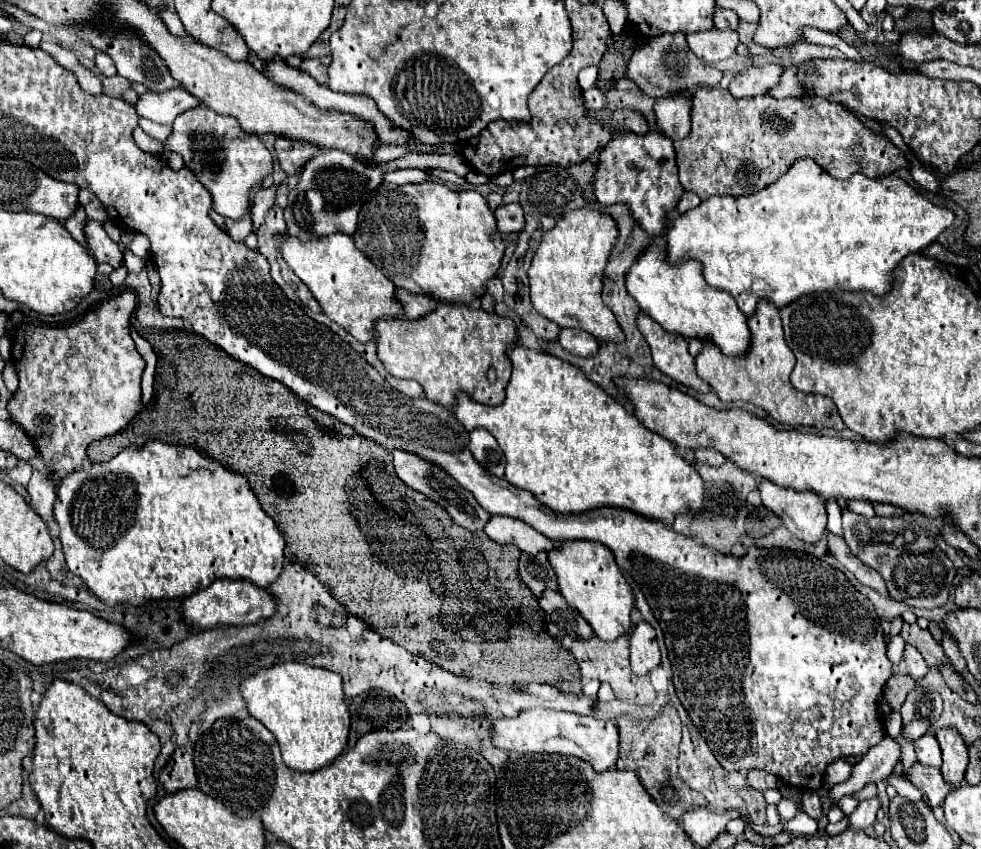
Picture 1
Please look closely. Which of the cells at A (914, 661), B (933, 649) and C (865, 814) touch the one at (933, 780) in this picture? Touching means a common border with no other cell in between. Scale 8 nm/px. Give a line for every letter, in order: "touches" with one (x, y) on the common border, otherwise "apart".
A: apart
B: apart
C: apart

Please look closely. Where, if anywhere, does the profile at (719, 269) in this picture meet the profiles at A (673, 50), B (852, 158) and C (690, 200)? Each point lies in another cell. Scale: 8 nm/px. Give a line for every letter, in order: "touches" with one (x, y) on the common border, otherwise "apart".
A: apart
B: touches (787, 171)
C: touches (690, 208)

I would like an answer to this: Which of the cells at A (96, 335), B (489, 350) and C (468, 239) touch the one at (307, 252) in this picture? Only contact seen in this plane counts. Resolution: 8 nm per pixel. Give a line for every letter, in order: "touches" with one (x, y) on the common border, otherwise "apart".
A: apart
B: touches (380, 319)
C: touches (373, 262)

